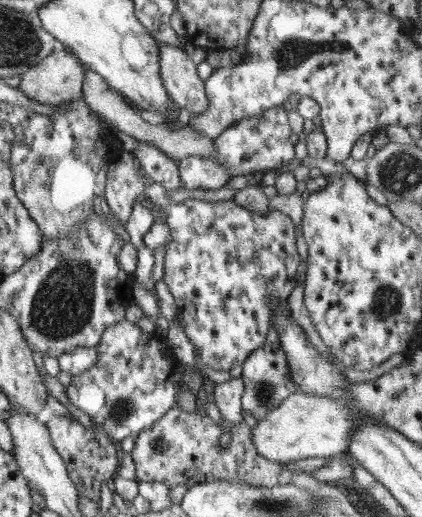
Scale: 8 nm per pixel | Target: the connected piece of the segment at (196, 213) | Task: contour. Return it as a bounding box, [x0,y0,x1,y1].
[142,182,300,371]

